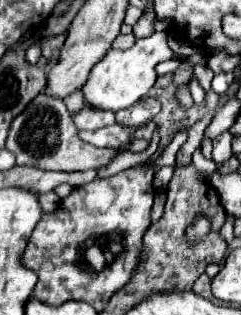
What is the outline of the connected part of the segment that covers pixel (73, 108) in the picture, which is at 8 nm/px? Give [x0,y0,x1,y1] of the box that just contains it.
[64,92,84,118]

